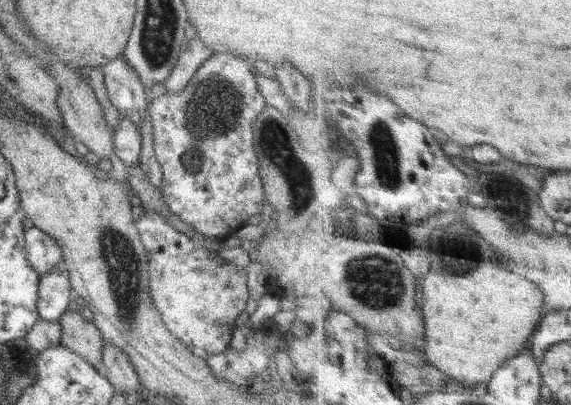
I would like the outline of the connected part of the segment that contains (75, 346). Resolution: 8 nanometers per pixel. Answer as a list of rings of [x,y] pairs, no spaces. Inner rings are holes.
[[[68,309],[58,323],[62,331],[61,346],[82,357],[101,374],[105,374],[103,363],[105,340],[93,323],[87,321],[78,309]]]

